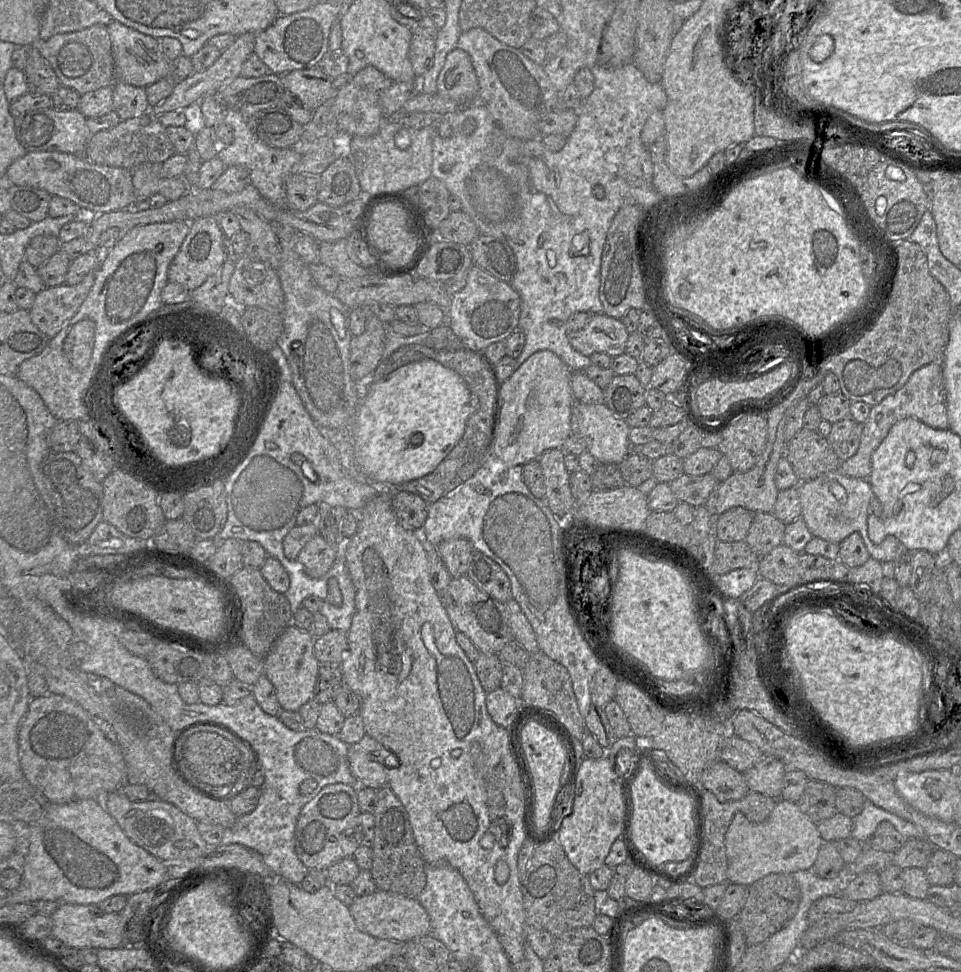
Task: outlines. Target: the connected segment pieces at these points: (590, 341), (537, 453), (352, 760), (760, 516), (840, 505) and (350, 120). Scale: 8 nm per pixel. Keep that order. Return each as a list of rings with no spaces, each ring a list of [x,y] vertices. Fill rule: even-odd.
[[[605,313],[592,314],[585,327],[567,335],[571,346],[579,353],[586,356],[606,353],[611,357],[626,353],[628,336],[622,320]]]
[[[550,350],[529,356],[504,381],[501,387],[500,422],[495,430],[491,452],[507,467],[538,460],[550,448],[561,448],[571,434],[571,416],[575,404],[571,387],[572,370]]]
[[[367,734],[359,742],[349,746],[348,760],[358,786],[374,788],[377,792],[389,783],[386,765],[391,768],[400,765],[400,760],[395,754]],[[390,753],[391,756],[383,761],[382,755]]]
[[[752,513],[753,520],[745,542],[760,558],[783,543],[786,525],[772,513]]]
[[[830,471],[798,486],[801,518],[813,537],[840,544],[852,533],[859,533],[871,558],[880,563],[895,562],[902,546],[894,536],[887,536],[881,544],[874,544],[868,536],[868,506],[874,494],[867,479],[847,476],[841,471]]]
[[[367,66],[343,85],[334,96],[334,116],[338,131],[350,136],[370,137],[378,133],[384,115],[380,107],[380,96],[394,82],[373,66]]]

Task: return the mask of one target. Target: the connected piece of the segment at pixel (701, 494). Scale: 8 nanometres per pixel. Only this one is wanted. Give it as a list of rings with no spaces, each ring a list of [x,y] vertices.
[[[683,473],[669,485],[679,502],[687,503],[696,508],[705,505],[719,483],[722,482],[718,482],[710,473],[699,476]]]

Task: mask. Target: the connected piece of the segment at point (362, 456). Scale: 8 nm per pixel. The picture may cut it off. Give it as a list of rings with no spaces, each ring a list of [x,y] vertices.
[[[433,359],[409,363],[367,386],[356,416],[355,458],[369,485],[399,487],[433,472],[462,438],[472,413],[471,392],[454,370]]]

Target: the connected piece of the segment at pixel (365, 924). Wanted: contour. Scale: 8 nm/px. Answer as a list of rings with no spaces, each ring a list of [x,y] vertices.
[[[377,889],[369,895],[357,896],[349,910],[357,927],[377,938],[408,942],[430,933],[428,913],[417,898]]]

